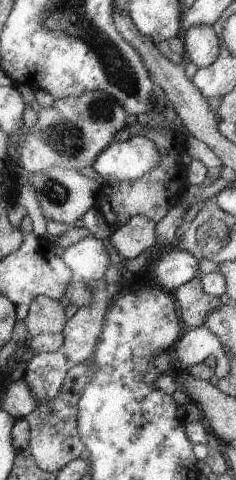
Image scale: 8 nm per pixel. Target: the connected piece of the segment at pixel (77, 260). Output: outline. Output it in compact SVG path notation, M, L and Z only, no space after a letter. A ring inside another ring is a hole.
M92 235L64 249L61 259L76 279L84 281L105 281L104 273L111 265L103 241Z

